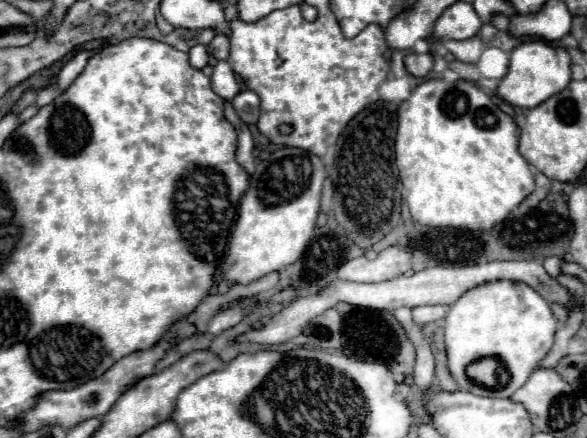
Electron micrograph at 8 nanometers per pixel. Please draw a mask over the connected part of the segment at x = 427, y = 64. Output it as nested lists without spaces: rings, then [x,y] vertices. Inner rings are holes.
[[[406,54],[404,56],[406,70],[416,78],[424,78],[432,70],[432,64],[434,64],[434,58],[430,54]]]

